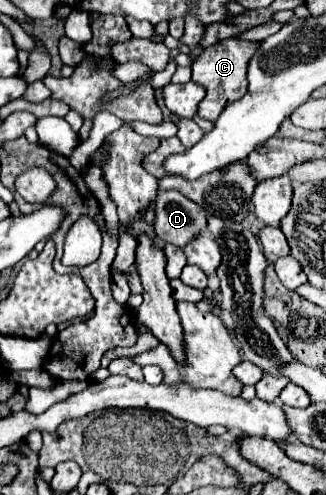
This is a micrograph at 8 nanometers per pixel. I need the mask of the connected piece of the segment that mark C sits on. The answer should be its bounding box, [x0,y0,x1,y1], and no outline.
[191,39,259,121]

